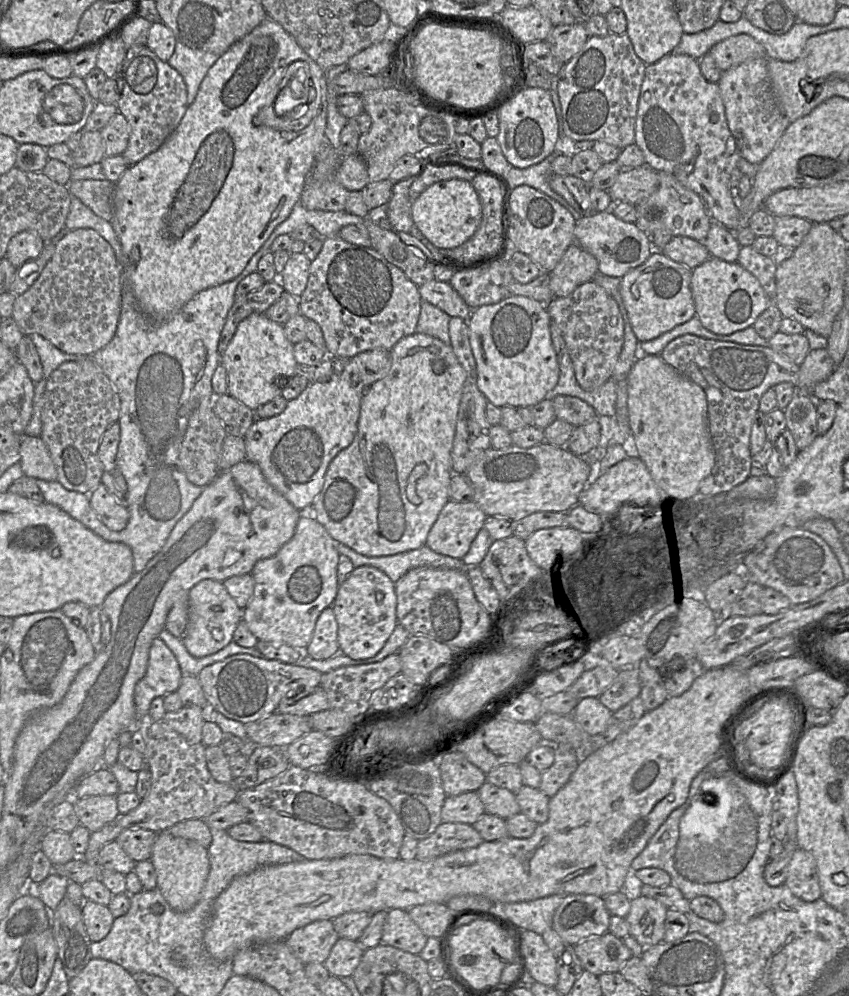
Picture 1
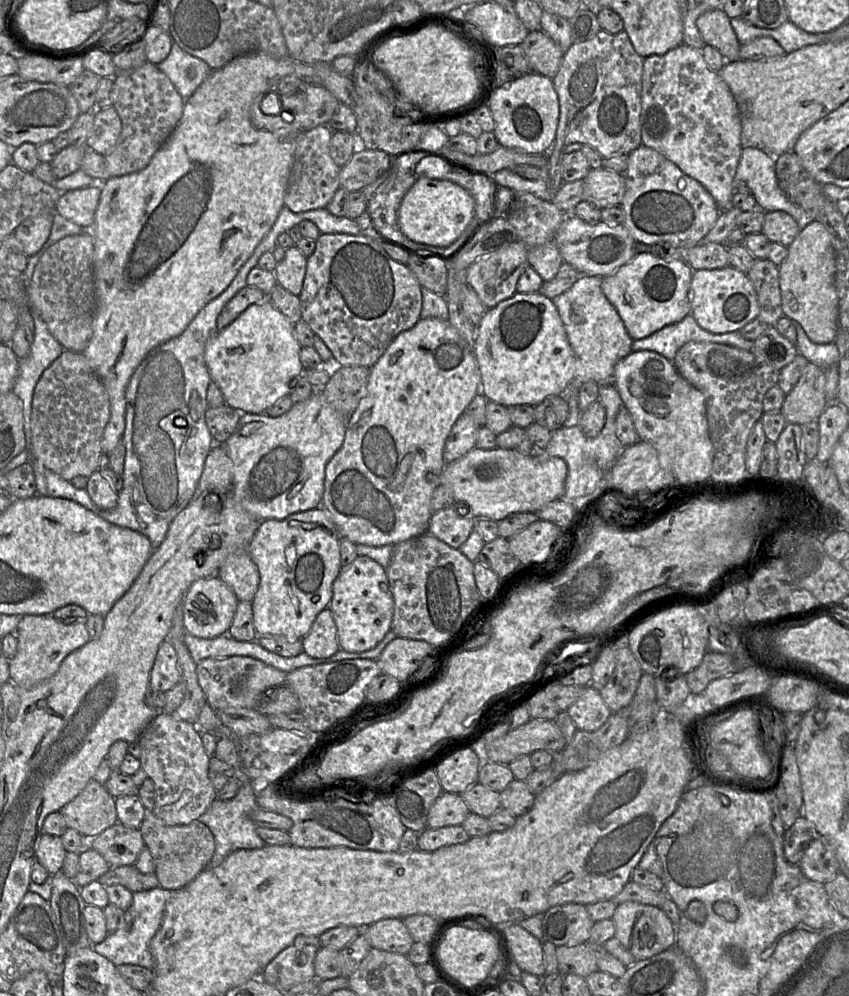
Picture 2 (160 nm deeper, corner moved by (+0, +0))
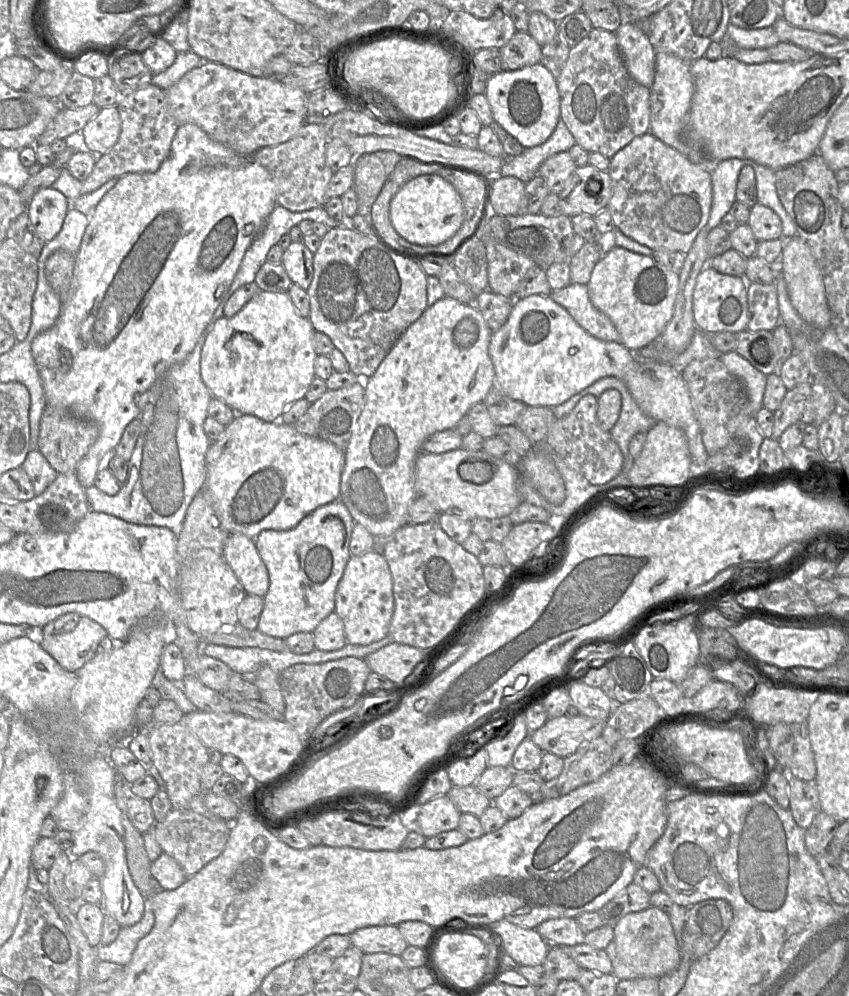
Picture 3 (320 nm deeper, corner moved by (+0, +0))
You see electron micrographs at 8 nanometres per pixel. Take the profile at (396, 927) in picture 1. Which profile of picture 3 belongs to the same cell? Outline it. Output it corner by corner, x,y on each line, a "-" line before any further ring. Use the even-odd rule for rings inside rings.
368,926
349,935
351,945
363,953
387,953
401,956
408,947
397,926

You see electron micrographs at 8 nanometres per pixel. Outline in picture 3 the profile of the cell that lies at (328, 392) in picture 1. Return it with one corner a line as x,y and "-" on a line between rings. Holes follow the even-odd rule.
245,414
227,425
219,439
210,444
206,452
205,461
207,474
204,482
204,496
212,506
220,522
220,527
229,533
241,533
254,540
262,530
289,530
316,508
339,499
341,473
345,464
345,451
327,440
303,435
292,425
281,421
266,422
256,416

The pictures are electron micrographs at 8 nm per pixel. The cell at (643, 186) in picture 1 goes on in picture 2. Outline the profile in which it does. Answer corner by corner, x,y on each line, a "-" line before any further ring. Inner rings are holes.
601,167
591,169
582,181
582,200
592,202
600,209
620,206
625,191
621,174

